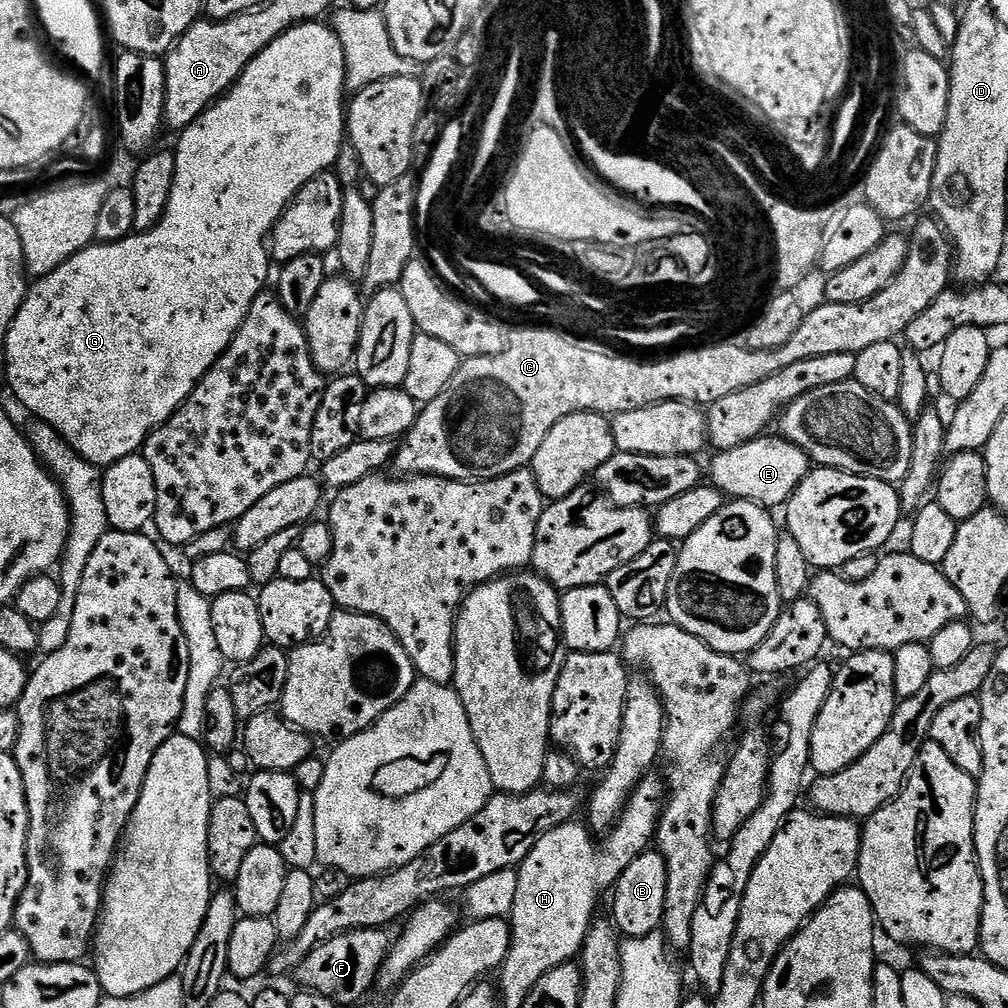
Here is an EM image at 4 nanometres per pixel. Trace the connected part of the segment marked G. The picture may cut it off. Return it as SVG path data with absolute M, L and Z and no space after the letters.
M324 22L299 24L282 34L266 50L262 50L246 66L235 84L223 97L205 108L189 128L179 133L180 141L174 145L176 173L170 190L170 202L163 218L149 232L136 232L113 244L93 242L74 258L62 262L58 270L37 279L28 289L18 314L8 327L8 337L2 346L8 363L8 384L16 400L35 418L55 428L80 457L97 466L107 466L127 456L135 456L143 449L148 435L161 428L190 398L202 378L222 358L222 354L236 337L254 298L265 291L270 265L270 237L276 223L288 209L288 203L318 174L335 165L340 149L346 144L346 58L342 44L334 29Z

